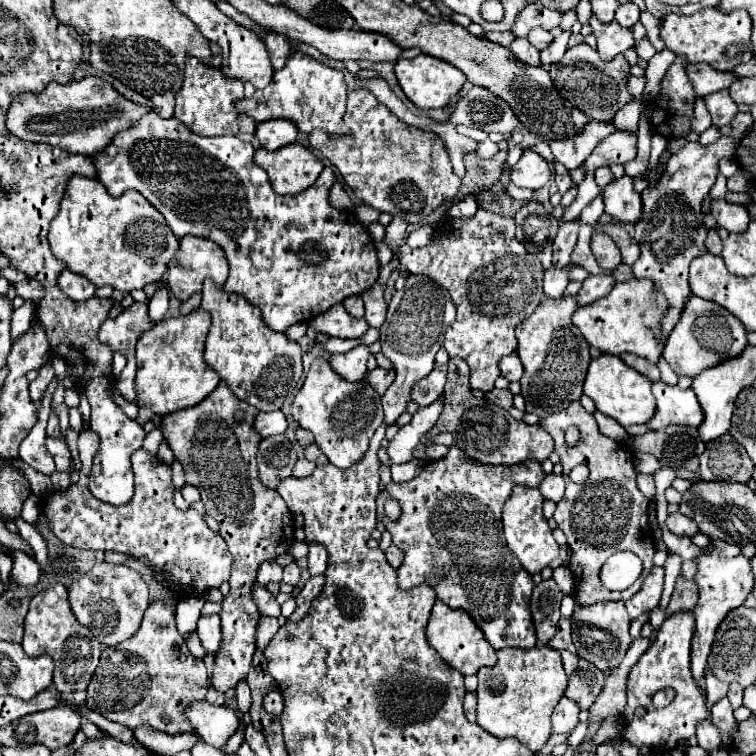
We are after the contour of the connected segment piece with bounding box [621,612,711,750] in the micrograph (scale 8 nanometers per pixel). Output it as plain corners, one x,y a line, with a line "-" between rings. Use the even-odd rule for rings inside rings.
677,612
669,616
659,632
655,634
653,644
647,652
639,658
639,662
629,672
627,682
627,704
623,708
623,728
621,738
627,740
631,746
637,748
657,748
657,750
671,750
677,748
681,742
695,736
695,726
709,718
711,714
705,708
705,696
697,688
697,682
691,676
691,638
695,630
695,618
691,612
-
673,688
675,700
665,708
653,708
651,698
655,692
-
637,706
647,706
647,716
637,718
633,712

